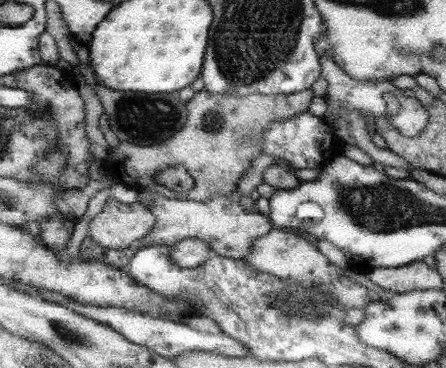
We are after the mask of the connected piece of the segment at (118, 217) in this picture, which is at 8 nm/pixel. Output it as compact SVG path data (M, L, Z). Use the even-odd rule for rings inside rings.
M109 198L103 211L91 218L87 236L105 248L119 250L151 233L157 220L141 202L126 204Z

